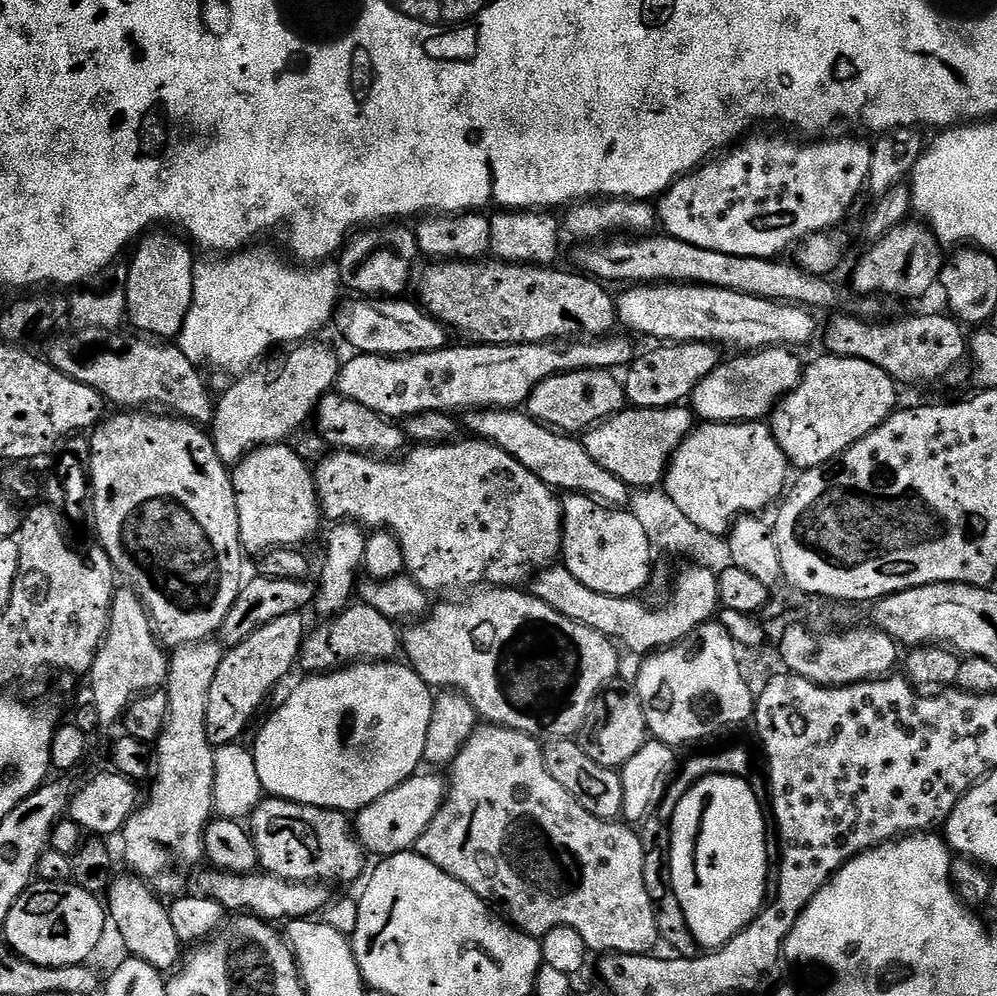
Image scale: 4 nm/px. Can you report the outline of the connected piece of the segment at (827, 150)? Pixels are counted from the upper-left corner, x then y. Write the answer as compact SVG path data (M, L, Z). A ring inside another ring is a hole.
M752 134L741 139L724 154L729 156L701 164L696 171L681 176L659 197L659 227L667 235L690 242L690 246L702 246L702 250L718 250L722 254L753 256L763 260L783 257L787 248L795 249L808 237L835 229L835 224L842 223L852 203L859 198L860 191L865 191L868 183L872 144L855 140L852 136L844 136L841 140L824 139L828 138L804 142L808 144L799 144L788 136Z

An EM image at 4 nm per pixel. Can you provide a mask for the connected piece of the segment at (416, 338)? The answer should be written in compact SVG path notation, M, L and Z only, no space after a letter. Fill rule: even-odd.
M348 298L339 305L334 317L335 327L340 327L344 340L357 353L365 356L413 356L449 347L449 329L428 315L419 303L411 304L408 298Z

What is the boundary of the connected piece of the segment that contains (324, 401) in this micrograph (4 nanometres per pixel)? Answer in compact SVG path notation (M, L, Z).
M329 394L320 399L320 405L314 413L314 424L320 427L325 442L332 450L363 452L365 456L392 460L399 457L410 444L403 427L397 426L393 421L380 416L374 410L339 394Z

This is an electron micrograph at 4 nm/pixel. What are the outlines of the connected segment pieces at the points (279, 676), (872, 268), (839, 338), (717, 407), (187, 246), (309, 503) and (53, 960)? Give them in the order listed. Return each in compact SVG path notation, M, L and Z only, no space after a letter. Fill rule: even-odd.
M303 615L274 618L266 626L256 628L250 638L240 644L229 647L224 653L222 662L218 666L218 674L214 674L214 682L210 685L208 705L206 706L206 734L213 746L234 744L241 739L240 735L248 728L248 723L256 716L256 711L264 704L264 699L291 674L292 668L297 667L300 658L300 647L304 645L306 627Z
M905 222L890 234L875 241L852 272L853 293L861 296L890 296L901 302L916 300L937 287L940 271L946 263L946 252L931 228L923 223Z
M836 314L828 324L828 329L823 329L822 340L829 353L833 356L858 358L878 366L878 370L886 370L893 380L904 384L936 384L943 376L948 376L960 363L965 363L969 355L968 340L963 327L951 315L944 316L908 316L897 319L895 322L869 322L859 320L851 314Z
M788 346L782 348L762 348L759 352L733 355L733 360L725 359L714 371L706 374L706 378L702 378L702 382L698 382L698 386L692 391L690 407L693 413L701 421L710 424L751 424L771 417L773 408L785 396L789 396L800 385L800 380L804 377L805 361L800 361L792 352L795 351Z
M156 230L151 234L145 235L143 239L135 245L134 251L136 253L132 256L132 265L128 268L128 284L123 285L124 297L128 303L128 315L126 317L127 323L133 324L137 328L137 333L143 334L148 338L159 338L161 341L168 342L173 338L179 337L182 326L186 322L186 314L190 314L190 306L192 305L192 299L194 298L194 278L196 277L196 265L198 263L197 257L192 257L192 251L194 251L193 245L189 243L183 235L175 234L176 236L171 236L170 233L164 232L168 230Z
M287 443L263 444L231 469L236 491L240 546L245 553L265 554L276 548L304 546L322 525L313 469Z
M33 882L16 899L2 926L3 939L24 960L42 966L84 964L95 953L98 938L106 923L106 908L91 892L76 883L46 884Z

